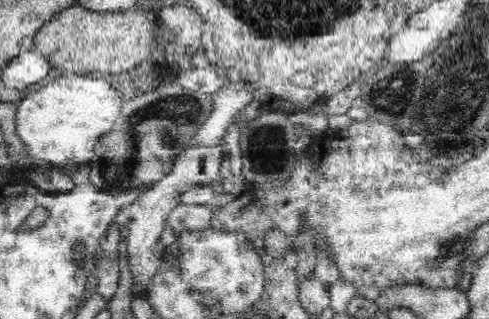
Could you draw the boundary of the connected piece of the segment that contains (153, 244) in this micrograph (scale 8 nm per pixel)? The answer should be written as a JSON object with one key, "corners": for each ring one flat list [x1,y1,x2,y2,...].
{"corners":[[224,144,199,145,184,149,175,158,173,168,168,175,154,183,152,188,142,194,136,202,122,207,114,215,119,226,126,226,127,236,127,263,131,271,132,292,138,297,146,297,146,286,150,278,158,272,159,265,164,256,162,253,161,235,166,227,166,219,170,211,180,204,182,196,190,190,201,185,217,184,219,182,220,164,224,156]]}

